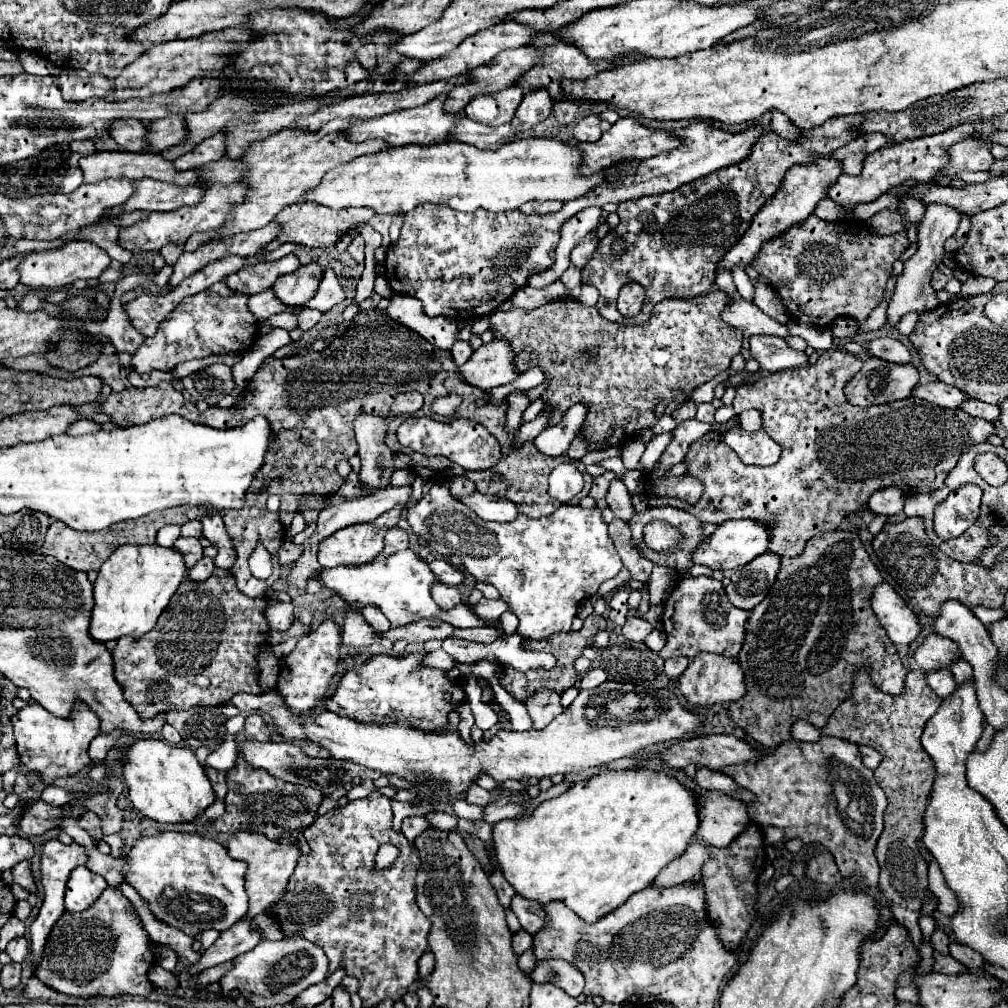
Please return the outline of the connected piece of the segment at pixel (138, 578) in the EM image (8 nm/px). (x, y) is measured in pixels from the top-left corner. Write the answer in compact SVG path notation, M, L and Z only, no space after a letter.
M122 545L100 567L94 581L94 609L90 619L90 637L98 643L116 641L124 635L142 637L154 629L160 613L166 609L174 589L178 589L186 565L182 555L160 545Z

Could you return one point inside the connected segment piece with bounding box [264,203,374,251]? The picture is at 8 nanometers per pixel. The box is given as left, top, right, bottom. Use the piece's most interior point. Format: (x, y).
(307, 224)

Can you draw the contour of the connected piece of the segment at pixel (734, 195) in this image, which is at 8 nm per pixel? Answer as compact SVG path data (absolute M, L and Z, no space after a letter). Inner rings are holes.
M860 115L834 117L822 129L802 131L804 141L786 141L774 131L764 133L754 143L750 157L740 163L714 171L682 189L618 205L620 225L628 225L628 247L620 255L612 253L610 245L618 237L618 227L614 227L600 241L600 259L590 259L582 269L582 283L594 285L600 293L600 315L620 325L640 325L648 321L652 307L664 299L694 299L708 293L714 285L718 261L740 241L752 217L778 191L786 171L794 165L806 165L812 155L830 155L852 141L860 135L860 123ZM628 283L638 283L646 289L644 307L632 319L626 319L616 309L618 293Z

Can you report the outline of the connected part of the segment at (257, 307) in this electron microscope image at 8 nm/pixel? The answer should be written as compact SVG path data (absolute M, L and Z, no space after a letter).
M268 289L266 293L256 293L254 297L248 299L248 309L250 313L258 319L258 321L264 321L268 319L270 315L276 315L284 309L286 305L282 305L276 297L274 297L274 291Z

